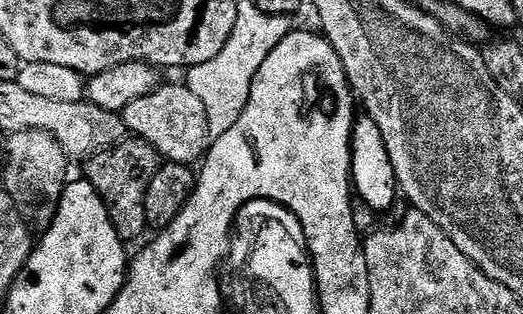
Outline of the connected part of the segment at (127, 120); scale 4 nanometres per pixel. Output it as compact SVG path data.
M162 84L149 96L133 101L121 114L128 132L151 143L162 158L172 164L196 166L211 144L211 114L203 111L203 102L188 84Z

